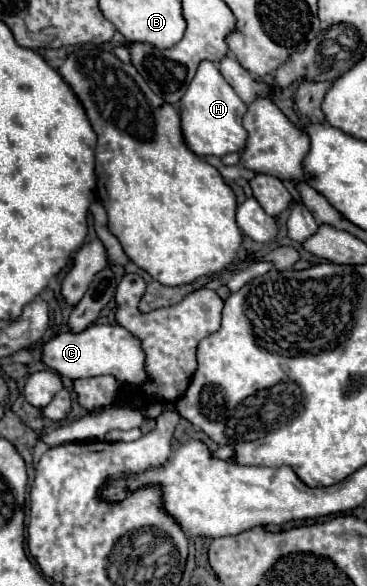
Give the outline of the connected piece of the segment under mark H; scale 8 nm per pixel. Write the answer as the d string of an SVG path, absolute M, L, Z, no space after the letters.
M202 61L196 71L196 77L188 85L188 91L180 101L182 131L188 147L196 155L216 155L216 157L242 151L246 147L246 137L248 137L242 125L244 113L246 113L244 101L228 85L218 67L212 61Z

